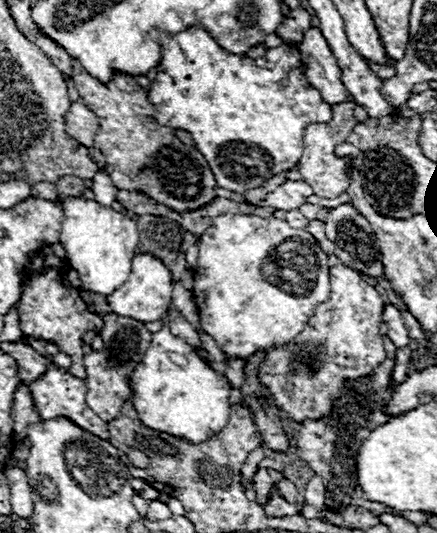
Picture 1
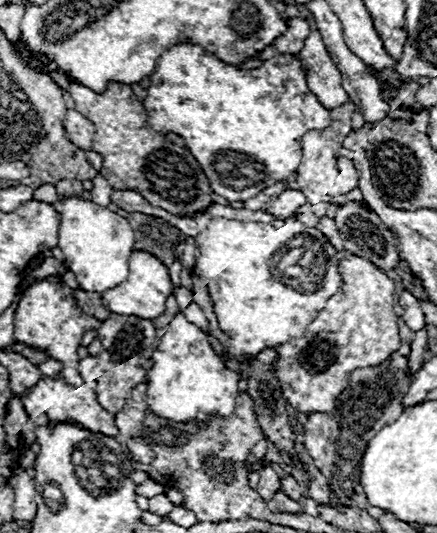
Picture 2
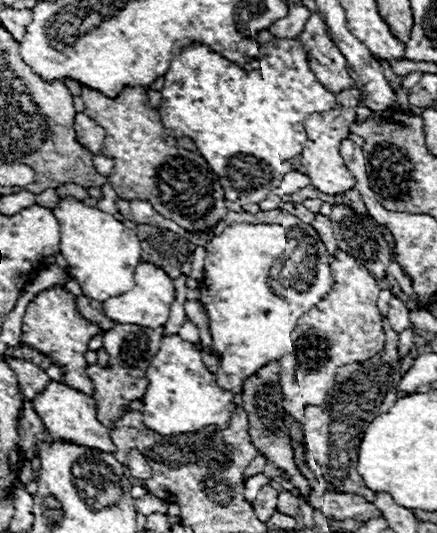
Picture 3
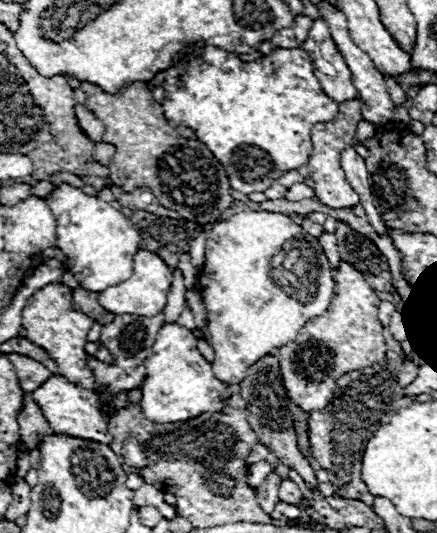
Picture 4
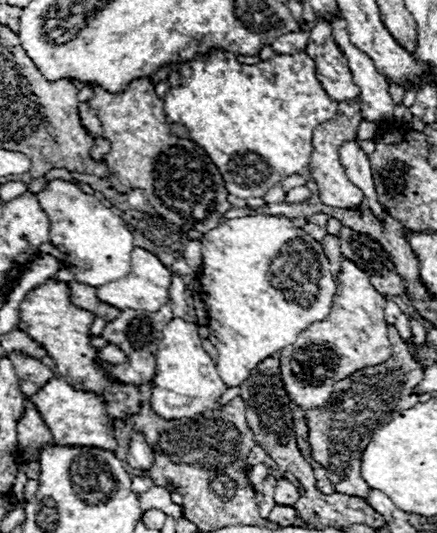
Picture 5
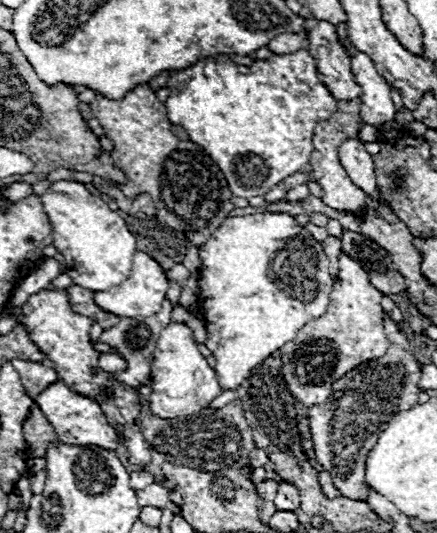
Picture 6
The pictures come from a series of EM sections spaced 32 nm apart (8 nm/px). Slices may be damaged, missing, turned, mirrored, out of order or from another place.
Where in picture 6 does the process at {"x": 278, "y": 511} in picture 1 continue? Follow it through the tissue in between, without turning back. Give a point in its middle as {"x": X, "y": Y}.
{"x": 285, "y": 521}

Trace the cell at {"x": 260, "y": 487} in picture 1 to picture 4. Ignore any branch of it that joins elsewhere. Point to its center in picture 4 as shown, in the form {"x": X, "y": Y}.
{"x": 269, "y": 491}

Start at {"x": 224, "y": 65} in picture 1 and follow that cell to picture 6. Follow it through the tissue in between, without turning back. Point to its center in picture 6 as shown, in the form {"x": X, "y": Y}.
{"x": 257, "y": 121}

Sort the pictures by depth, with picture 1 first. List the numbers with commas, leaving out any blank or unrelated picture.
1, 2, 3, 4, 5, 6

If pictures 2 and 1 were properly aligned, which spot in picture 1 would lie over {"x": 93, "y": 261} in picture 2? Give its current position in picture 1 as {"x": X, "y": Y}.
{"x": 94, "y": 261}

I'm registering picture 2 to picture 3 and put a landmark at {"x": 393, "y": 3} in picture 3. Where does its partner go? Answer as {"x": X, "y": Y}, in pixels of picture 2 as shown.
{"x": 389, "y": 18}

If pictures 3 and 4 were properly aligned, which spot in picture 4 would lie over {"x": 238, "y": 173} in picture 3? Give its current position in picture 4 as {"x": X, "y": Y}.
{"x": 241, "y": 160}

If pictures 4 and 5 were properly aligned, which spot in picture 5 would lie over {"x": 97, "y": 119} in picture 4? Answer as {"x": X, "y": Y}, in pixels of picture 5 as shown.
{"x": 96, "y": 116}

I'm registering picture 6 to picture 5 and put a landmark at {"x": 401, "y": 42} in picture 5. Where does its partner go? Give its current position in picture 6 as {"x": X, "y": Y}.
{"x": 403, "y": 43}

